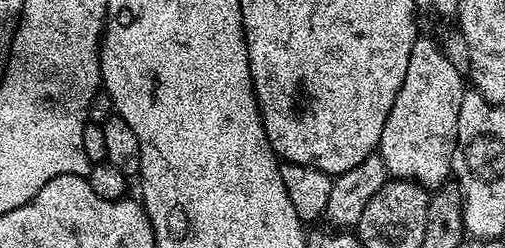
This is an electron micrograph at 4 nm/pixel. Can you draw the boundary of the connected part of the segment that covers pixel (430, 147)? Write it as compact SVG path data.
M417 38L414 49L410 49L410 65L402 89L398 89L398 97L394 97L394 109L390 109L386 125L382 125L378 154L389 176L418 183L427 189L439 189L449 182L458 137L458 109L462 109L465 90L465 76L447 60L441 44L437 40Z

